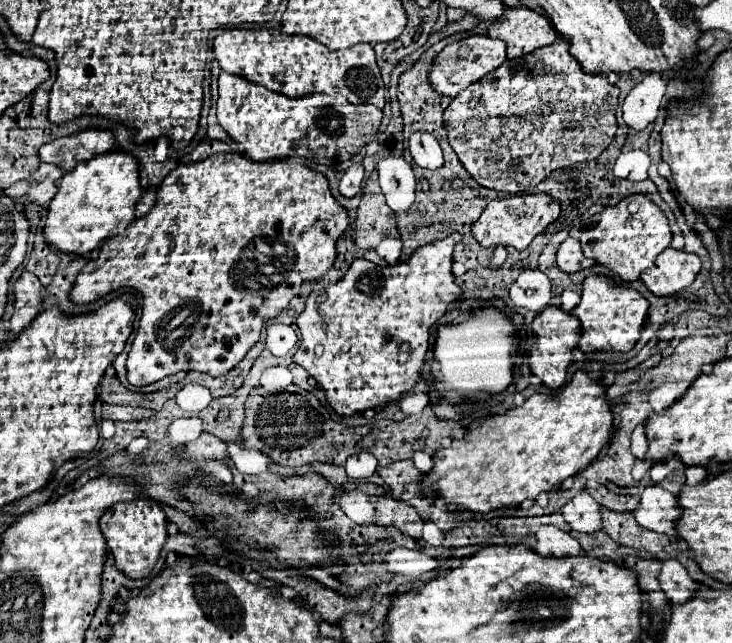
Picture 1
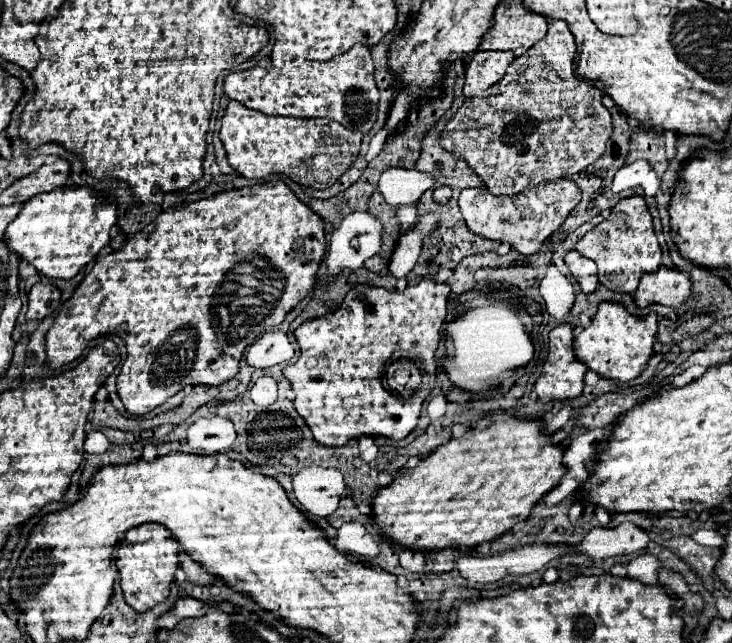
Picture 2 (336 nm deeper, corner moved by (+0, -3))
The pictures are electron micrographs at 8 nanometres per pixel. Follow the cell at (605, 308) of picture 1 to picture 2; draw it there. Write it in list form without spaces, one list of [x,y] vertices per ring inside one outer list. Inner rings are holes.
[[[603,302],[597,308],[591,326],[579,332],[573,340],[577,360],[585,362],[589,370],[597,372],[603,378],[613,378],[619,382],[629,382],[637,378],[647,366],[653,354],[653,342],[657,334],[657,314],[649,312],[643,318],[637,318],[623,308],[623,304]]]

